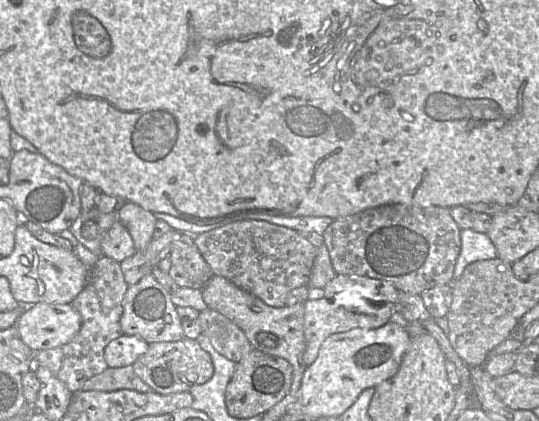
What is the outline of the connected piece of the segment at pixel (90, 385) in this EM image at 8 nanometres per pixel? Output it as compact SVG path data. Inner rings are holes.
M133 366L108 367L102 373L85 381L80 387L80 391L111 392L121 389L134 390L141 393L151 391L151 388L136 375Z

